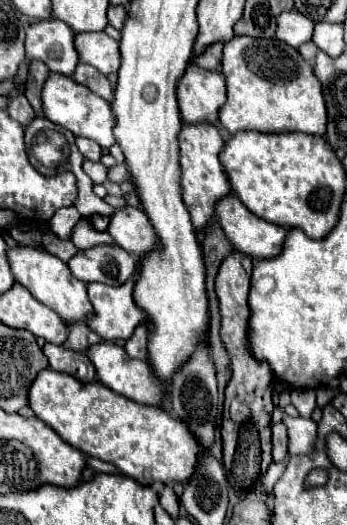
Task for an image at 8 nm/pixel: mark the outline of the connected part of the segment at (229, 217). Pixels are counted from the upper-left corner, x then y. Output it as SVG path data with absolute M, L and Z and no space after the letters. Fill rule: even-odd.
M228 195L228 197L224 197L216 205L216 217L218 217L224 233L228 235L228 239L236 247L236 251L244 253L246 257L252 257L252 259L272 259L272 257L282 253L288 229L280 227L280 225L274 225L274 223L268 223L262 217L256 217L252 211L246 209L246 205L236 195Z

